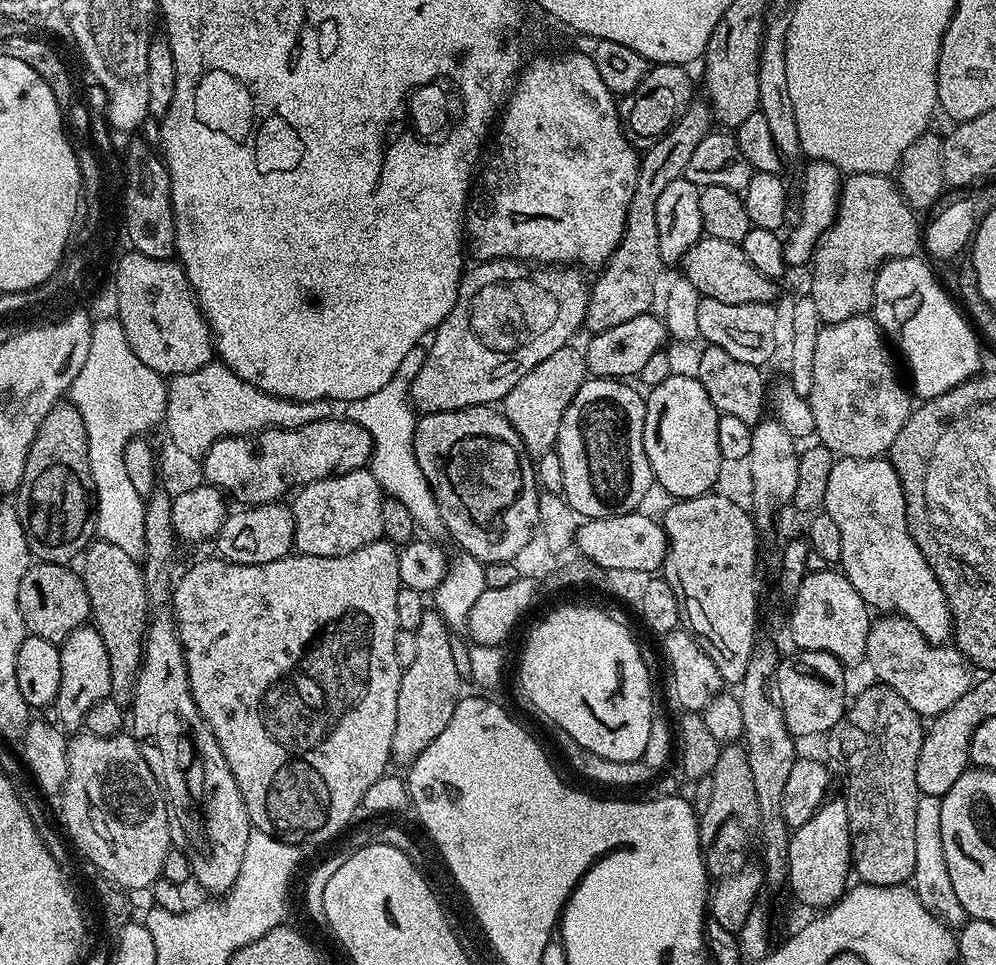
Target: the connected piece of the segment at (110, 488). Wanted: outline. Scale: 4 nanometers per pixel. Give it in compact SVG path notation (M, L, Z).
M88 444L88 453L90 454L92 487L96 489L95 535L106 542L114 542L114 546L126 550L126 554L137 558L143 557L146 552L144 543L145 501L138 494L138 490L134 490L130 478L126 478L126 470L122 470L124 456L118 456L118 452L112 452L112 444Z

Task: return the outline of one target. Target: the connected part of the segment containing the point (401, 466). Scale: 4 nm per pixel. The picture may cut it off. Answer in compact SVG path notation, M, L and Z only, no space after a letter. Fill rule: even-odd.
M415 344L406 354L406 358L402 358L402 366L398 366L394 378L390 378L390 382L386 382L382 390L378 390L367 400L347 401L346 416L370 434L372 439L370 471L385 497L402 502L402 506L410 510L410 518L414 518L416 527L421 533L432 538L440 538L436 536L443 537L445 531L438 502L434 498L432 487L428 485L418 466L418 458L414 458L414 430L418 416L409 403L412 382L418 370L422 370L427 357L425 345Z

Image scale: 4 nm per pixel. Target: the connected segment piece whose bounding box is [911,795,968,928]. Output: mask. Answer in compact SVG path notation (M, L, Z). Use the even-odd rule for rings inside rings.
M926 795L919 798L914 820L914 858L915 866L911 883L919 901L949 927L960 927L968 915L961 906L957 894L954 893L954 886L951 885L950 872L947 869L945 851L942 847L941 802L937 796Z

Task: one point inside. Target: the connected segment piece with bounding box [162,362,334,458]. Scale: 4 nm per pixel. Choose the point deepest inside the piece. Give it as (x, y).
(210, 404)

